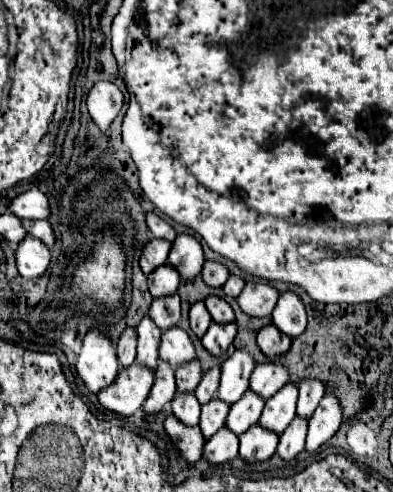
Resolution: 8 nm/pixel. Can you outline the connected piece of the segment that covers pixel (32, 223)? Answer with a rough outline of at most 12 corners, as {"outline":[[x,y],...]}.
{"outline":[[23,220],[27,232],[53,248],[55,232],[49,220]]}

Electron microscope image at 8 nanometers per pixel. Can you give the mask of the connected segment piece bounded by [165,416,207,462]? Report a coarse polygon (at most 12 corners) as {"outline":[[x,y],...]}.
{"outline":[[169,416],[165,430],[183,460],[201,460],[207,440],[199,426]]}

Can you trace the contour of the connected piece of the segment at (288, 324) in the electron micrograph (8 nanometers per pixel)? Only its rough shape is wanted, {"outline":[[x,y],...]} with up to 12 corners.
{"outline":[[283,292],[271,322],[291,338],[307,326],[305,304]]}

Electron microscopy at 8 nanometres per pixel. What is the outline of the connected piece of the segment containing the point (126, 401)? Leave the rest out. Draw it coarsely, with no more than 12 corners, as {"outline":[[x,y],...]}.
{"outline":[[135,362],[121,368],[97,398],[107,410],[141,410],[153,370]]}

